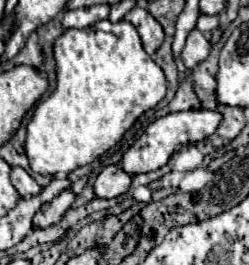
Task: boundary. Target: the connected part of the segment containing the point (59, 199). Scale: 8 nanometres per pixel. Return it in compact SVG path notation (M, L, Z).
M61 191L53 201L45 203L41 209L39 209L39 215L33 217L33 225L35 227L49 227L53 223L57 223L63 213L71 207L75 195L73 191Z

